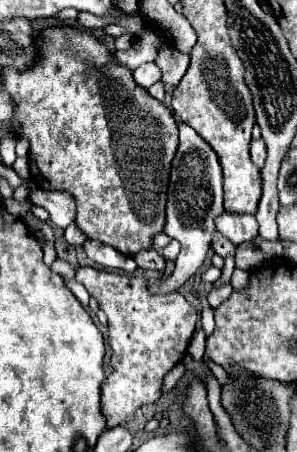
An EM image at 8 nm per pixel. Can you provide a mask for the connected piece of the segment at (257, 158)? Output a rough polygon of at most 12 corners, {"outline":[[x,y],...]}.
{"outline":[[262,138],[250,142],[252,162],[262,168],[266,160],[266,144]]}

